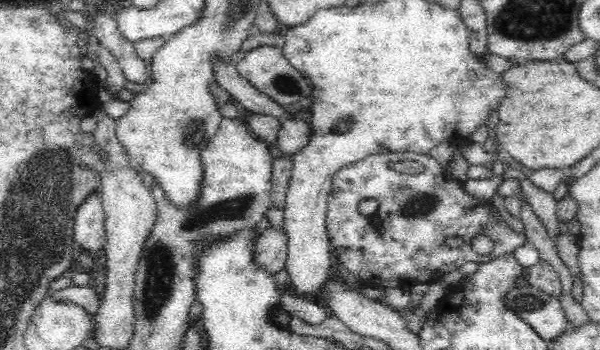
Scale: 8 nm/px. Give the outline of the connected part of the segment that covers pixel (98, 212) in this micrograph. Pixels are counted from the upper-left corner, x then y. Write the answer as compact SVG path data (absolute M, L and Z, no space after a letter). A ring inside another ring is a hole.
M99 190L91 193L78 206L73 221L73 239L84 252L102 248L105 242L105 212Z

